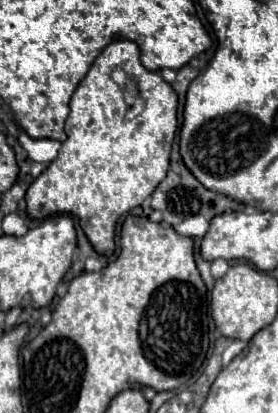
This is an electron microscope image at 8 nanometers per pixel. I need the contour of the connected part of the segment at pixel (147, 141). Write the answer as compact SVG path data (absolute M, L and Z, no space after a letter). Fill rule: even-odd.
M120 39L110 43L107 49L93 61L89 73L75 89L69 107L71 113L65 121L67 141L61 145L57 159L27 189L27 197L25 197L27 215L31 219L43 219L55 213L75 215L79 217L79 223L87 239L91 241L93 249L103 257L111 257L115 253L117 219L127 211L131 211L133 207L139 207L167 175L169 153L177 131L177 93L157 71L149 71L141 65L137 43ZM126 73L137 77L137 85L145 101L141 98L134 80Z

